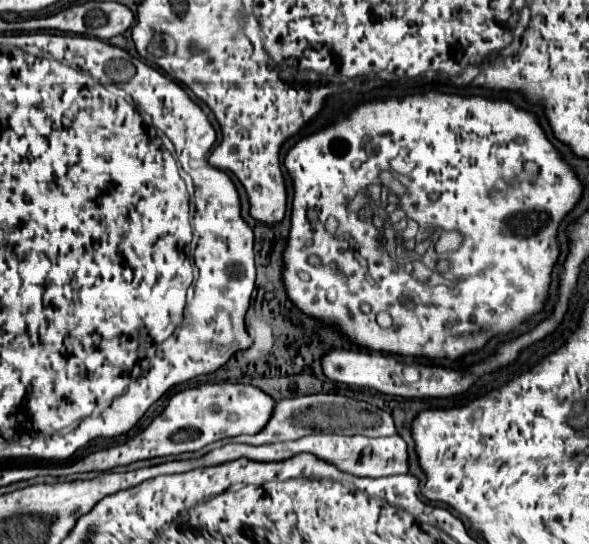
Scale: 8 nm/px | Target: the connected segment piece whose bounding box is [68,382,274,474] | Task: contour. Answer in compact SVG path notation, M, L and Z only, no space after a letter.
M202 384L196 388L182 390L174 394L164 408L160 416L154 418L154 422L142 430L136 438L104 448L98 452L92 452L74 464L68 464L68 474L80 474L80 472L92 472L92 470L110 470L116 466L126 466L136 460L146 460L154 456L170 456L170 454L182 454L182 452L196 452L212 442L240 436L240 434L254 434L260 432L266 422L270 420L274 400L264 394L262 390L248 386L248 384Z

